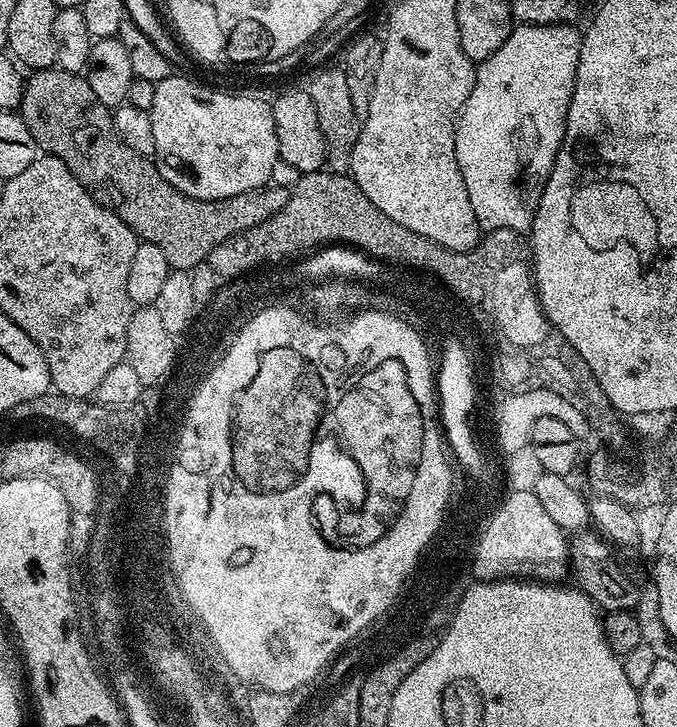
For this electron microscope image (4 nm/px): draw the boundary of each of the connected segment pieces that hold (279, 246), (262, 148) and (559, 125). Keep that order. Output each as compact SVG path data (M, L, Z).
M331 170L305 172L287 193L284 204L270 218L262 222L263 228L248 232L247 236L228 241L225 247L213 253L213 263L219 272L241 272L249 264L262 259L275 259L288 255L304 245L322 240L354 240L356 247L368 251L370 256L401 256L415 260L418 250L426 248L427 239L414 234L406 226L398 226L394 218L386 218L366 194L352 181L351 175Z
M188 74L170 75L155 85L150 122L154 122L154 163L162 178L166 178L170 186L182 190L182 194L199 200L234 198L238 194L263 189L271 181L271 171L280 159L271 103L256 96L219 92L184 75Z
M516 24L506 42L494 50L490 58L479 61L474 90L470 90L470 98L466 98L466 106L456 119L454 154L458 170L462 170L462 182L466 182L466 194L470 194L470 206L474 206L474 218L478 218L481 229L505 228L521 234L531 233L538 202L568 125L582 39L581 33L574 29L572 24Z

